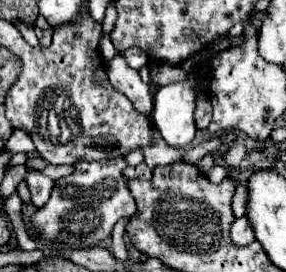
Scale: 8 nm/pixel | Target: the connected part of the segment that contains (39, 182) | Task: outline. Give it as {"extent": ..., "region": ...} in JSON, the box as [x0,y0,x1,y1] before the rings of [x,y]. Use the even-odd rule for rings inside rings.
{"extent":[26,172,54,208],"region":[[[28,172],[26,184],[28,184],[30,196],[32,196],[32,204],[36,208],[44,206],[48,202],[48,196],[50,196],[50,190],[54,186],[54,180],[50,180],[48,176],[44,176],[40,172]]]}

